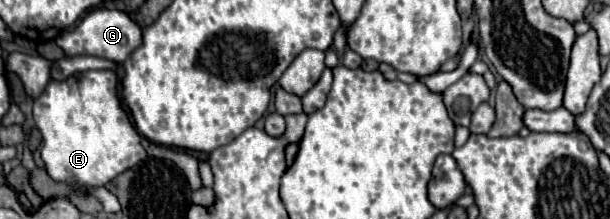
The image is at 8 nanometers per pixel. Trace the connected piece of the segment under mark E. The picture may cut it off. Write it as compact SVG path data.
M115 71L77 73L65 81L49 79L45 91L35 99L33 117L43 135L45 169L55 181L101 187L147 158L141 135L117 95Z

